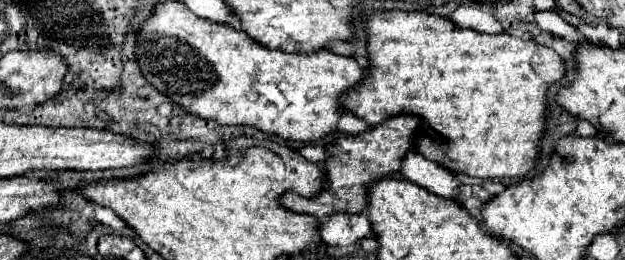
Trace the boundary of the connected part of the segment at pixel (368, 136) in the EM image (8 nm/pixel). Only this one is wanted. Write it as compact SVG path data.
M397 114L397 116L385 118L379 126L369 126L361 134L337 136L333 142L325 146L325 152L327 152L327 158L323 162L325 188L311 198L285 192L279 196L281 206L289 208L291 212L311 214L315 218L329 216L333 212L347 212L347 214L363 212L367 208L367 186L377 178L387 178L391 174L397 174L403 156L413 148L409 140L415 138L415 134L425 132L425 130L427 126L421 118Z

